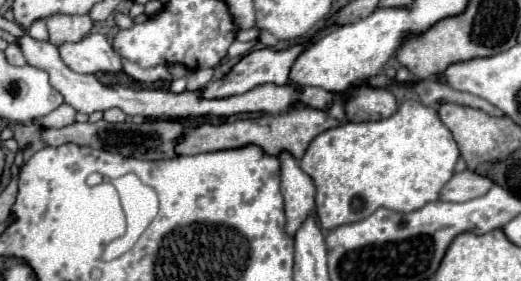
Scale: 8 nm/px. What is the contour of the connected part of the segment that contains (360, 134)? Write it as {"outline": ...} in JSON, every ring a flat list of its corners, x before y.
{"outline":[[408,99,388,119,344,123,320,133,306,149,300,167,314,179,320,227,336,229,346,223,362,221,380,207,410,213,424,207,430,201,436,201,440,189,454,175,454,163,458,161,458,157,460,157,458,145,452,139,450,129,440,121,438,109,428,107,416,99]]}

